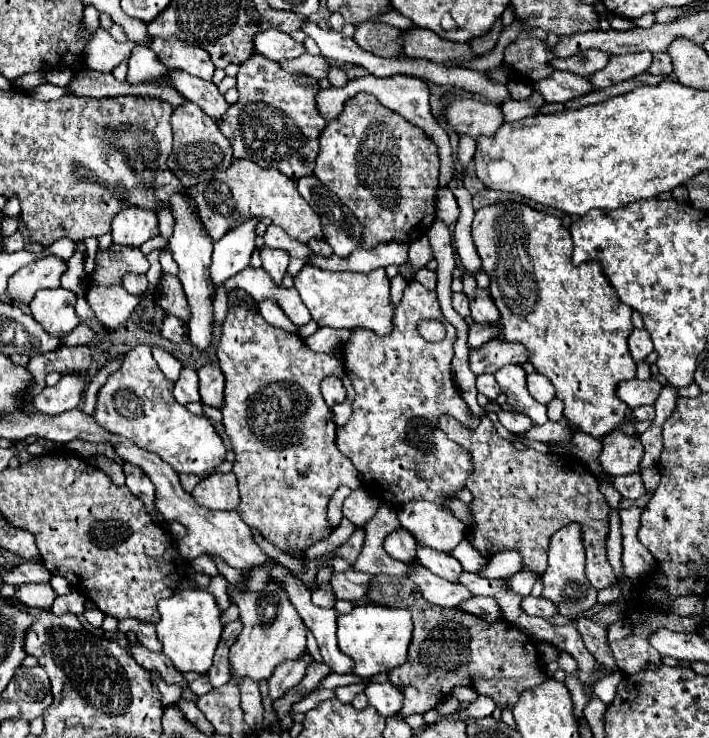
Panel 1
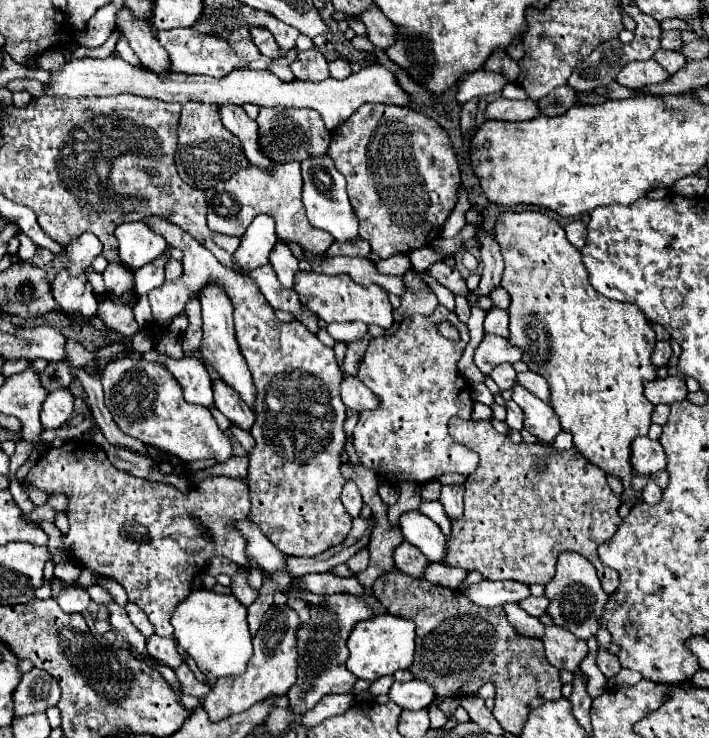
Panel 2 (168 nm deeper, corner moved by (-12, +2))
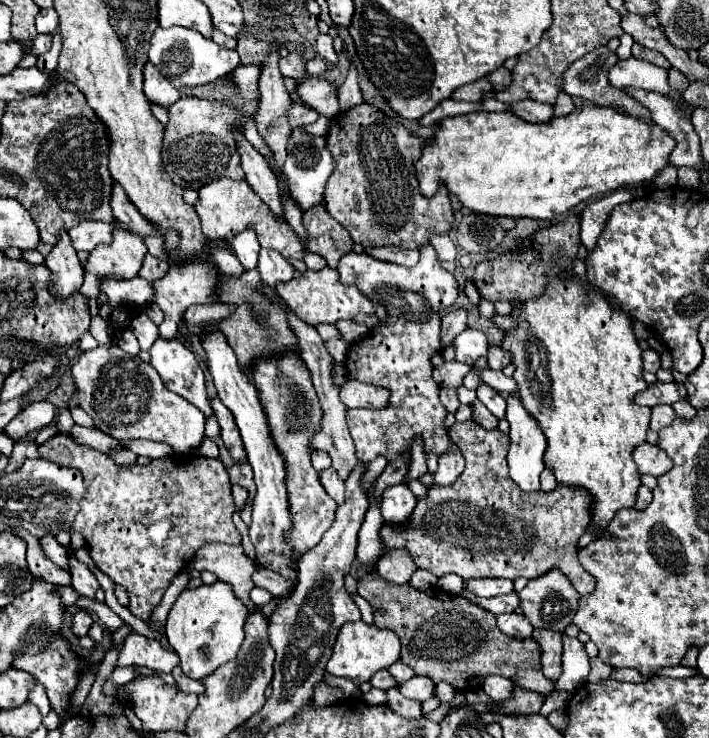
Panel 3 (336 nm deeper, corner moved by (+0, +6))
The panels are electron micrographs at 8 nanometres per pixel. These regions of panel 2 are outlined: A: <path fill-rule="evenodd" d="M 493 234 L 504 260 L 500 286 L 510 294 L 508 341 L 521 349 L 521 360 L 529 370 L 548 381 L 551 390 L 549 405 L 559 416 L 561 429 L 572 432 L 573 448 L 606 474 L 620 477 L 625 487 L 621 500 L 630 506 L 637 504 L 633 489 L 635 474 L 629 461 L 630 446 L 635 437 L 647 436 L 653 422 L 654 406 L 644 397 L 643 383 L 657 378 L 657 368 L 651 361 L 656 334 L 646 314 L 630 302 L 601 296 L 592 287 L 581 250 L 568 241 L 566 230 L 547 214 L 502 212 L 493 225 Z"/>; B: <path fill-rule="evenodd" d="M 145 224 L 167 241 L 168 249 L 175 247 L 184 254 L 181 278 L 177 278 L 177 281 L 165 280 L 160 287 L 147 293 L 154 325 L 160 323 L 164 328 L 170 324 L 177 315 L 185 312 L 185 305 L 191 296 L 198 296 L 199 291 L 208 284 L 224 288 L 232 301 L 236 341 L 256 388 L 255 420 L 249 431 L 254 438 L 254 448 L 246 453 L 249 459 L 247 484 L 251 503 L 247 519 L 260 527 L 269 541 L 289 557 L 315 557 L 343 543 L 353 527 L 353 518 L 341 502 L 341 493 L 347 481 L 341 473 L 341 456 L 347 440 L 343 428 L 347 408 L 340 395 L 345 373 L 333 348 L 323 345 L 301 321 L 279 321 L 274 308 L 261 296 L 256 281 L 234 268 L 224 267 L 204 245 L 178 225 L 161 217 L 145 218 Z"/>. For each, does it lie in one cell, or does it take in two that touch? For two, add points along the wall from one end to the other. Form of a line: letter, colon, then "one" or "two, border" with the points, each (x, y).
A: one
B: one

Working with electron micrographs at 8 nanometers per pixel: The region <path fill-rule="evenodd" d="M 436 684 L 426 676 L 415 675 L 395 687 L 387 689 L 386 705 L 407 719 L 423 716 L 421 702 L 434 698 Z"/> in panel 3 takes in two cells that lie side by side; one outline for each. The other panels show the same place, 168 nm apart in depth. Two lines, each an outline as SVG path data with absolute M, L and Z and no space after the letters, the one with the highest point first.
M415 675L412 679L397 684L397 688L405 697L419 702L434 698L436 692L434 681L426 676L419 675Z
M397 686L387 689L386 693L388 697L385 704L388 705L394 713L397 713L397 715L401 715L407 719L423 716L421 702L405 697L405 695L400 693Z

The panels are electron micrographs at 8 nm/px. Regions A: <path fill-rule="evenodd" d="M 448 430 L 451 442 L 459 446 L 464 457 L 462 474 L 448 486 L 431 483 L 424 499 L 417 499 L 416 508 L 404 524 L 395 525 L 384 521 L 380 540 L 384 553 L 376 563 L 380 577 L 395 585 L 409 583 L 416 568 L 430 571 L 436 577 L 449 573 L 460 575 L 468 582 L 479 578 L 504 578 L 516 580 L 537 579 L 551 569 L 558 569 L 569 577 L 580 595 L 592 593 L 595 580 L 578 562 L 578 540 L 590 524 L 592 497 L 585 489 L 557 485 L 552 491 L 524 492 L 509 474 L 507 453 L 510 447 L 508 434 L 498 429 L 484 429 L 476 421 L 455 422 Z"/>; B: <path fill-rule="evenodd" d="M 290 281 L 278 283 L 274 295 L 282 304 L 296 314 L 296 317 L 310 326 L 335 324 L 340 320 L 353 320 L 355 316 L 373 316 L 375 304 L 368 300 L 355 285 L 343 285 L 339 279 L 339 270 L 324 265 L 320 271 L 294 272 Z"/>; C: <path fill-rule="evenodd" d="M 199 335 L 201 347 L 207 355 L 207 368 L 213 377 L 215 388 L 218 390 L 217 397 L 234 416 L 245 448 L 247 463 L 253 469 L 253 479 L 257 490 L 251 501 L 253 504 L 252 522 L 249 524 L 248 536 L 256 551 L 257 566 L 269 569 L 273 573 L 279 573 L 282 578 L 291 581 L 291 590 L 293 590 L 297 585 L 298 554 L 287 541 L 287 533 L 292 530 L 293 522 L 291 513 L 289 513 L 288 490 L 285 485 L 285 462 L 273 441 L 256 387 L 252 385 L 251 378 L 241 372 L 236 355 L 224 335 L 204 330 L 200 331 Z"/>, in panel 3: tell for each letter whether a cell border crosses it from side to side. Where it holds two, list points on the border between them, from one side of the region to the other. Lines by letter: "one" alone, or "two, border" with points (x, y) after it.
A: two, border (384, 552), (402, 548), (411, 557), (411, 561), (416, 567)
B: one
C: one

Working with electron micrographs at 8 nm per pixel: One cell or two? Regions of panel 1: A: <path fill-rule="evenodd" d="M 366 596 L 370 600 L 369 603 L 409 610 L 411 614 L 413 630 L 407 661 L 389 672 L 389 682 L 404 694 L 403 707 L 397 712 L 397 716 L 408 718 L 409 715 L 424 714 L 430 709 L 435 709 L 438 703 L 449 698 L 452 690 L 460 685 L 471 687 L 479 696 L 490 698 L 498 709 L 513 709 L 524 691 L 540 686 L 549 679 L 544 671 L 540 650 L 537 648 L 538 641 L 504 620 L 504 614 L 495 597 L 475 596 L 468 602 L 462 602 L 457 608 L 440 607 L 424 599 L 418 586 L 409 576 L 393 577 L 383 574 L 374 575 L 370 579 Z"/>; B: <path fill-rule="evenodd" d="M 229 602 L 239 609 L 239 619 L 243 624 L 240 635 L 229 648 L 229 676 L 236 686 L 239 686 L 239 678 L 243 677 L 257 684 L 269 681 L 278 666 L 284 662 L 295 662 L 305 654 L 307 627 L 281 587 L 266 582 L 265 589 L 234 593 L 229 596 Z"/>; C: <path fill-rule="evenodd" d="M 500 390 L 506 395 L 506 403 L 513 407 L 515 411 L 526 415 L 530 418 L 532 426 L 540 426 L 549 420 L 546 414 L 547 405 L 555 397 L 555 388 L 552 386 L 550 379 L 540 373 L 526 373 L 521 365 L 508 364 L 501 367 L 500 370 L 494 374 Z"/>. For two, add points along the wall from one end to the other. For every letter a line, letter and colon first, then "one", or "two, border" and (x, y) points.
A: two, border (456, 608), (479, 615), (490, 622), (503, 620)
B: one
C: two, border (527, 374), (524, 381), (528, 392), (546, 405)

